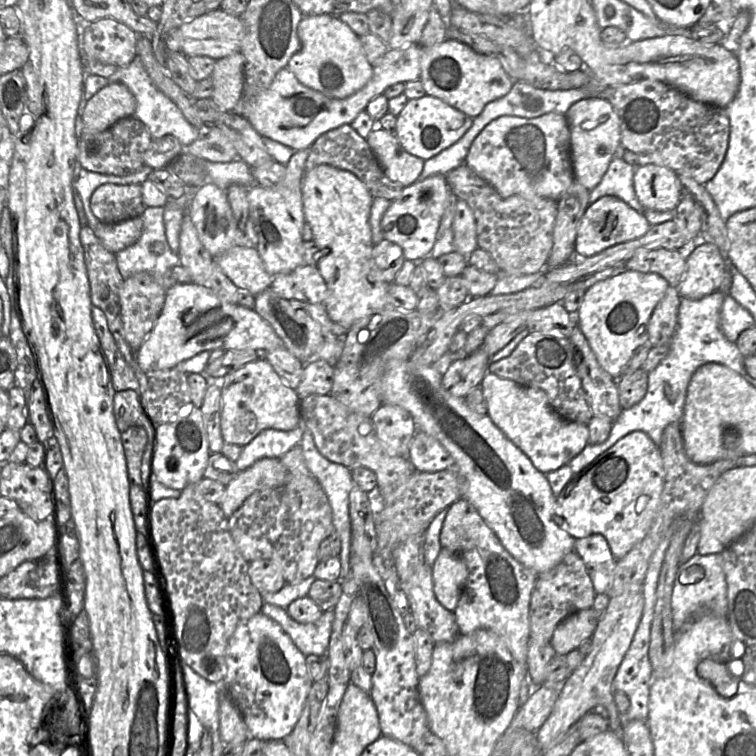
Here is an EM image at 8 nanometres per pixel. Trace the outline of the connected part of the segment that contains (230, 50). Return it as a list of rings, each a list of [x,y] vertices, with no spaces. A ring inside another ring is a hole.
[[[221,8],[185,22],[178,29],[182,35],[181,52],[185,56],[208,56],[215,60],[241,52],[245,36],[240,17]]]

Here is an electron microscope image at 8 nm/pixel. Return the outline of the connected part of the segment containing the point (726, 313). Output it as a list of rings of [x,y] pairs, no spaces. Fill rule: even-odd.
[[[727,293],[720,312],[720,325],[724,336],[736,342],[739,334],[755,326],[755,322],[752,314]]]

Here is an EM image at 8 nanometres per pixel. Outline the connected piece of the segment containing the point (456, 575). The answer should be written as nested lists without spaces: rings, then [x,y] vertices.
[[[441,548],[432,565],[433,591],[438,602],[454,611],[468,577],[466,564],[455,554]]]

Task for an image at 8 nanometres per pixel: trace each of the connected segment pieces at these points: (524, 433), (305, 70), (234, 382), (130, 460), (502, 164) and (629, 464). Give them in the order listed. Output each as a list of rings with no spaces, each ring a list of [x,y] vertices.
[[[489,371],[485,374],[480,387],[487,403],[487,414],[493,423],[543,474],[567,465],[588,445],[587,425],[562,418],[553,410],[547,394],[542,389],[521,386]]]
[[[320,14],[303,16],[297,30],[300,49],[289,59],[287,67],[297,80],[324,96],[344,99],[360,90],[373,75],[359,36],[337,16]]]
[[[264,358],[245,364],[218,383],[222,396],[220,427],[225,443],[244,447],[265,429],[289,431],[301,424],[296,391],[284,383]]]
[[[131,426],[121,433],[121,440],[129,483],[142,486],[141,460],[147,443],[146,431],[140,426]]]
[[[550,112],[536,118],[501,116],[491,121],[472,142],[465,162],[491,184],[503,198],[518,195],[526,199],[546,197],[558,201],[575,181],[570,155],[570,130],[565,114]]]
[[[633,431],[600,454],[556,497],[560,517],[554,521],[574,538],[603,535],[619,560],[649,532],[661,503],[664,467],[659,447],[642,431]]]

